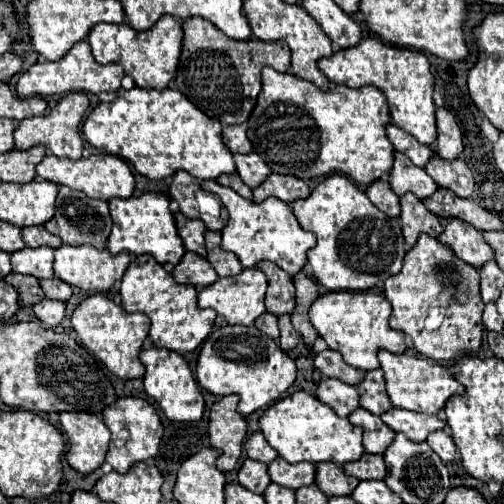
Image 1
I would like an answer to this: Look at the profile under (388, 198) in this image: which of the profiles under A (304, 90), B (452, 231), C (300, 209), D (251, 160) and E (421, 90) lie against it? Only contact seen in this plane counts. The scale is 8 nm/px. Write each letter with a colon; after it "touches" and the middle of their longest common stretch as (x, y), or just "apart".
A: touches (375, 179)
B: apart
C: touches (378, 207)
D: apart
E: apart

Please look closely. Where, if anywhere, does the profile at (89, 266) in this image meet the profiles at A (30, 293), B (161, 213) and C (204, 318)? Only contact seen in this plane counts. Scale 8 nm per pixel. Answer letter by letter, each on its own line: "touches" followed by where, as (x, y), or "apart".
A: apart
B: touches (118, 252)
C: touches (126, 268)

